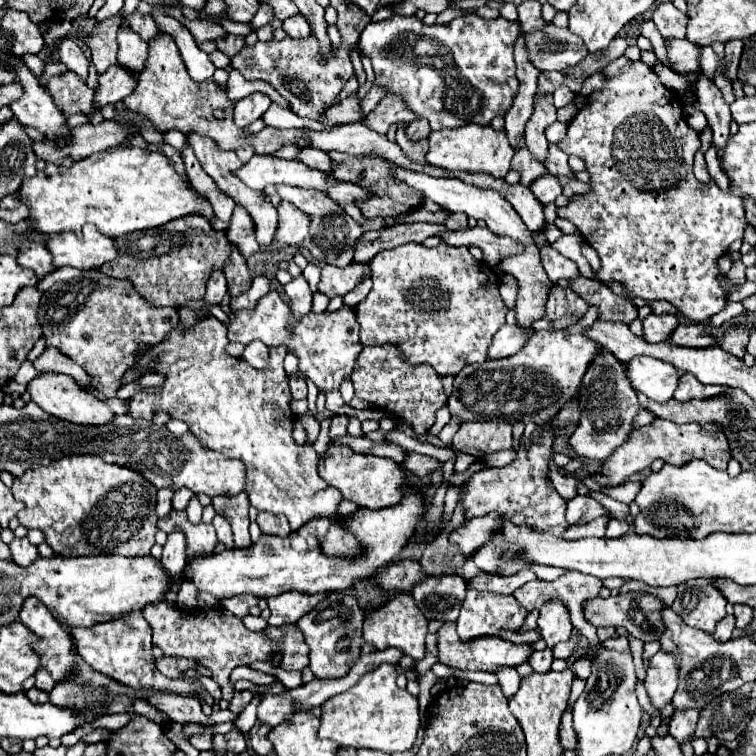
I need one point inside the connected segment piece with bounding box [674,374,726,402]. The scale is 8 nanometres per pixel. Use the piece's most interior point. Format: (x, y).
(688, 387)

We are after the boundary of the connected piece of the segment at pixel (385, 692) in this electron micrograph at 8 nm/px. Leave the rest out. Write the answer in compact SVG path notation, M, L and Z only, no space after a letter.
M380 664L376 670L364 674L348 692L336 694L322 704L318 738L334 740L344 748L370 748L392 754L412 748L418 724L418 698L398 688L396 668L392 664Z

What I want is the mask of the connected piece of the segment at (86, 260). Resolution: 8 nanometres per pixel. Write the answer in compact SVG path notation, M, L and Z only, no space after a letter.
M85 224L82 234L76 236L72 232L54 234L48 242L48 250L54 256L54 266L74 266L80 270L100 268L104 262L110 262L118 256L114 250L114 240L98 234L93 224Z

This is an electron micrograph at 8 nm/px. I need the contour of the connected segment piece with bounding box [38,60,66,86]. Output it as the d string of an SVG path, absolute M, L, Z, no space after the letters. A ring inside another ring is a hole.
M50 60L50 62L46 62L42 76L38 76L38 82L40 82L42 86L46 86L50 78L54 78L54 76L58 76L58 74L64 74L64 72L66 72L64 62L60 62L60 60Z

